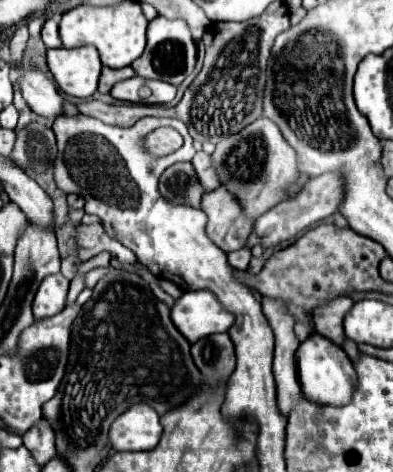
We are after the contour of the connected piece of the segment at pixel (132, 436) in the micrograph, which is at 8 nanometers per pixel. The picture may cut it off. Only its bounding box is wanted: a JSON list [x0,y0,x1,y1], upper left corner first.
[110,402,162,450]

